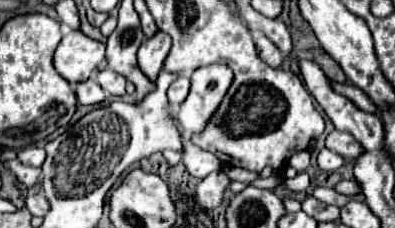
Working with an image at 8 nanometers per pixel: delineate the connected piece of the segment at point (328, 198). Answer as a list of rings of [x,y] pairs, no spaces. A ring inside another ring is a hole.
[[[315,187],[313,197],[319,199],[321,203],[337,205],[337,207],[343,207],[343,205],[349,201],[347,195],[341,195],[341,193],[337,193],[337,191],[333,191],[333,189],[325,189],[325,187]]]

